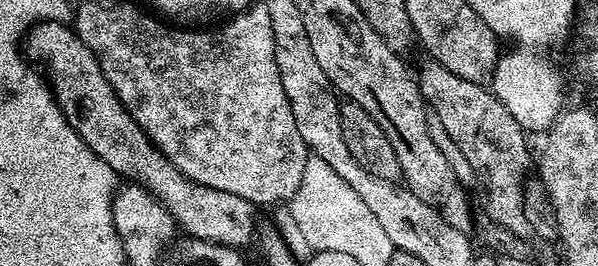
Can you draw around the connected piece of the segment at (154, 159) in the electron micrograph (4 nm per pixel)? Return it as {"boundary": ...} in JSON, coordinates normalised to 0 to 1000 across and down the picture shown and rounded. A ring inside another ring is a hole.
{"boundary":[[[77,75],[50,98],[38,147],[38,199],[50,237],[72,252],[82,335],[95,365],[99,406],[112,436],[119,481],[132,496],[152,571],[167,586],[196,658],[226,677],[227,695],[242,703],[273,763],[314,891],[410,932],[430,865],[431,778],[406,737],[393,737],[393,722],[366,722],[366,707],[336,699],[299,647],[256,523],[246,515],[219,421],[212,421],[179,286],[172,286],[159,195],[139,165],[120,94],[109,94],[115,90],[102,75]]]}

